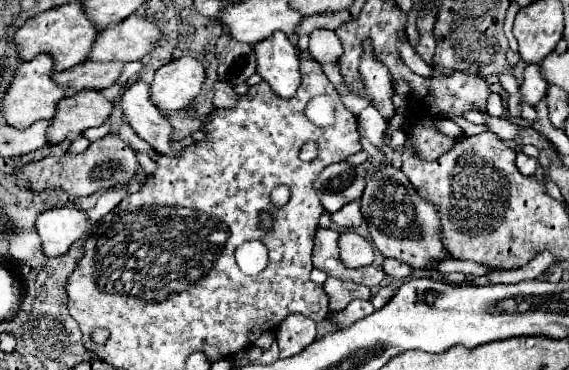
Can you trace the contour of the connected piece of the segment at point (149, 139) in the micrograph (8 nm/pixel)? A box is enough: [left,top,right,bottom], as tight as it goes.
[119,80,177,154]

